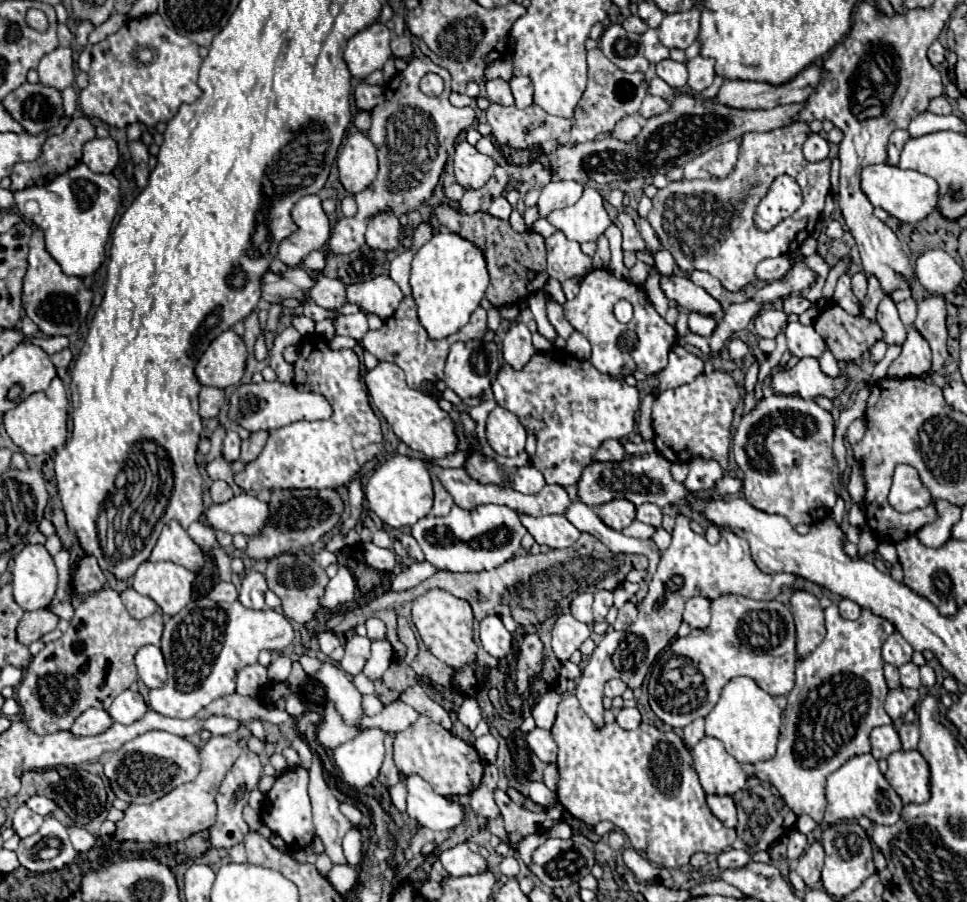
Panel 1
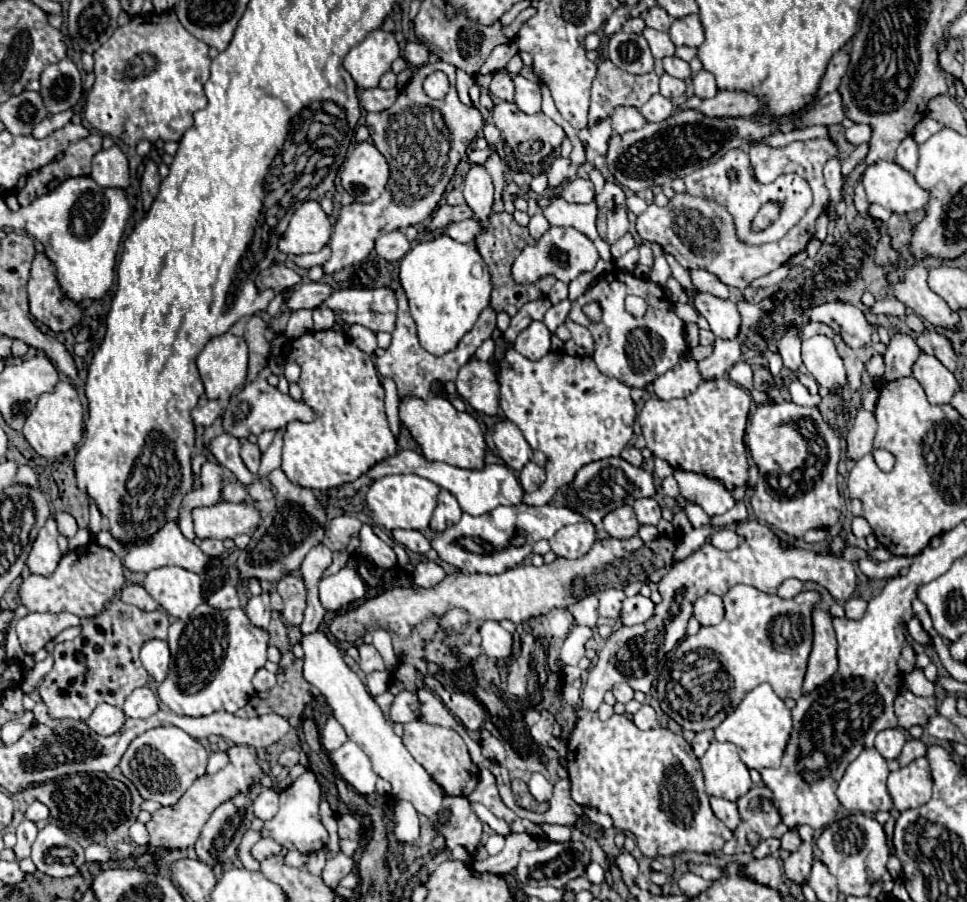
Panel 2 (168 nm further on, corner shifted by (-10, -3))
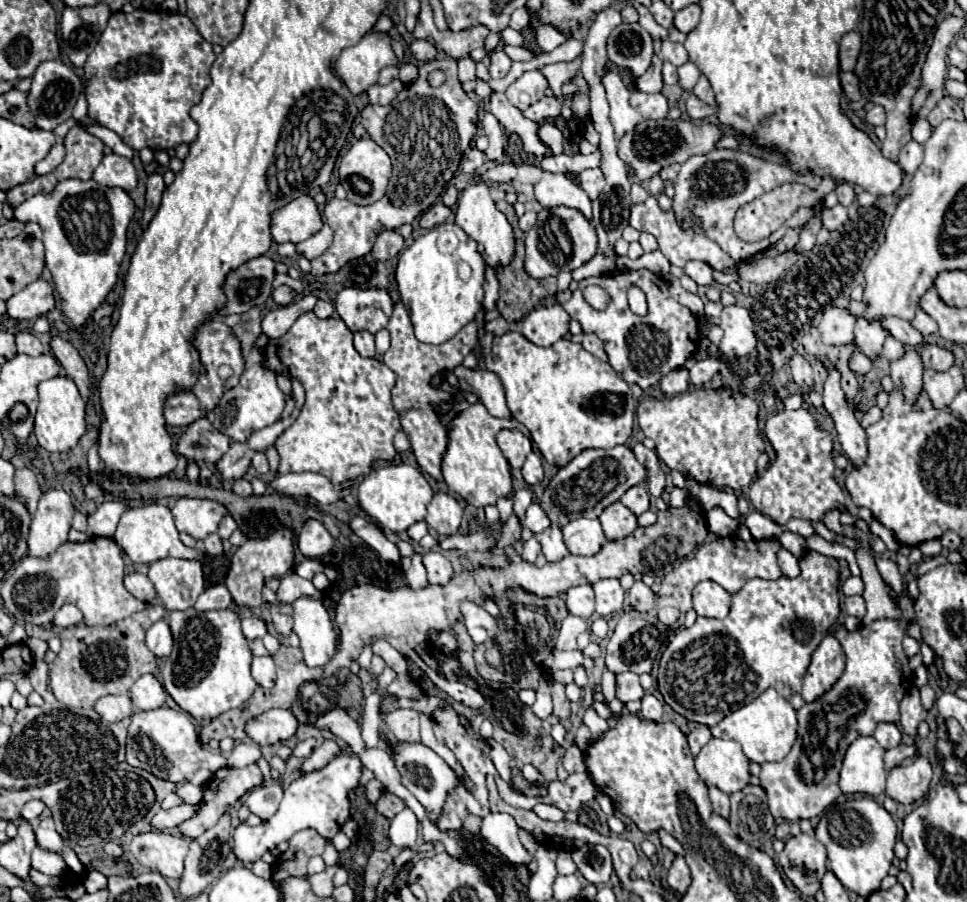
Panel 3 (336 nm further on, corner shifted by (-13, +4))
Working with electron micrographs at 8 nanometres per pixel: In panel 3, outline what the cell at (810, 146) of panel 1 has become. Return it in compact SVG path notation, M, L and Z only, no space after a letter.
M838 183L836 193L838 193L838 201L840 201L844 207L850 207L850 203L852 203L854 197L856 197L854 189L852 189L848 183Z

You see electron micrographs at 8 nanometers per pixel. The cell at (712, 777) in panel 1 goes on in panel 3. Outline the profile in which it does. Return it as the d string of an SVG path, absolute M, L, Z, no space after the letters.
M710 739L702 751L696 757L696 771L704 779L706 785L716 785L724 793L736 793L744 789L750 783L750 773L748 773L748 757L742 753L740 743L728 741L728 739Z

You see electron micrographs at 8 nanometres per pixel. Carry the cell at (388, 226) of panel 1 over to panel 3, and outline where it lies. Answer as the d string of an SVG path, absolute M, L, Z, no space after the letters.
M384 231L380 233L374 249L372 249L372 255L376 261L388 261L392 257L396 257L404 247L404 237L398 233L398 231Z

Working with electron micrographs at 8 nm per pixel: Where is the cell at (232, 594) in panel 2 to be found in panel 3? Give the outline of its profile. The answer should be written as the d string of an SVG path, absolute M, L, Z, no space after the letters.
M214 585L214 587L208 587L198 597L198 601L194 603L194 609L198 613L204 613L210 609L228 609L230 605L232 605L232 597L230 597L228 589L224 585Z

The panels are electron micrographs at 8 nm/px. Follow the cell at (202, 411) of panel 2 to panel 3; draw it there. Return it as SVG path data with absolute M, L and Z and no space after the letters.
M192 391L170 393L164 401L164 419L168 427L186 427L202 417L202 409Z

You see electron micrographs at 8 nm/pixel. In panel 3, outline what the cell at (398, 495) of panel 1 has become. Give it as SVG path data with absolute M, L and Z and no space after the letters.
M398 463L398 465L384 465L378 469L372 469L358 485L358 501L360 507L378 521L378 525L382 525L388 531L394 533L404 533L410 525L426 519L426 507L432 501L434 491L428 485L428 481L424 479L424 475L406 465L406 463Z

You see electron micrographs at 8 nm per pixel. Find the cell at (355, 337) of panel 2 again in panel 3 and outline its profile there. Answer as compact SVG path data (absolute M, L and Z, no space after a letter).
M356 333L354 335L354 347L362 357L376 357L374 349L374 335L372 333Z

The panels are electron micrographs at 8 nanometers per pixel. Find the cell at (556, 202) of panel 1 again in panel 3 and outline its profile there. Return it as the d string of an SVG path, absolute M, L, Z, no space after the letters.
M596 167L596 169L586 169L586 171L582 171L580 175L578 175L578 181L580 181L580 187L588 193L588 197L594 201L598 195L600 195L600 191L602 191L602 187L604 187L604 173L600 171L600 167Z

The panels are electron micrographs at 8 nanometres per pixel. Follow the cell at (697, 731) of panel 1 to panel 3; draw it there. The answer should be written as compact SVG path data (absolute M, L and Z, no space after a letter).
M700 725L694 731L690 731L688 733L688 747L690 747L692 757L696 757L700 753L702 745L706 745L710 739L712 739L712 733L710 733L710 729L706 725Z

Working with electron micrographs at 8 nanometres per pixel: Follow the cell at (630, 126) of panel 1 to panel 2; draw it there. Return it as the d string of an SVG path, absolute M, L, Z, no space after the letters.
M617 108L611 120L613 120L613 128L617 134L623 134L627 130L639 130L645 124L645 118L641 116L637 108Z

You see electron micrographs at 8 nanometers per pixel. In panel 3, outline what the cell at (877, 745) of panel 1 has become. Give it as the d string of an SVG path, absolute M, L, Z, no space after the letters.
M880 723L874 731L874 739L884 747L884 749L890 749L890 747L896 747L900 745L900 729L894 725L894 723Z

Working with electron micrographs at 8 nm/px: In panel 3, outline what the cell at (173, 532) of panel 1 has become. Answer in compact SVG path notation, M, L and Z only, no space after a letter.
M142 505L142 507L132 507L128 509L116 529L114 541L124 549L124 553L134 561L134 563L152 563L164 557L176 557L176 559L196 559L198 551L194 547L186 547L178 539L178 531L172 525L172 513L168 507L162 505Z

